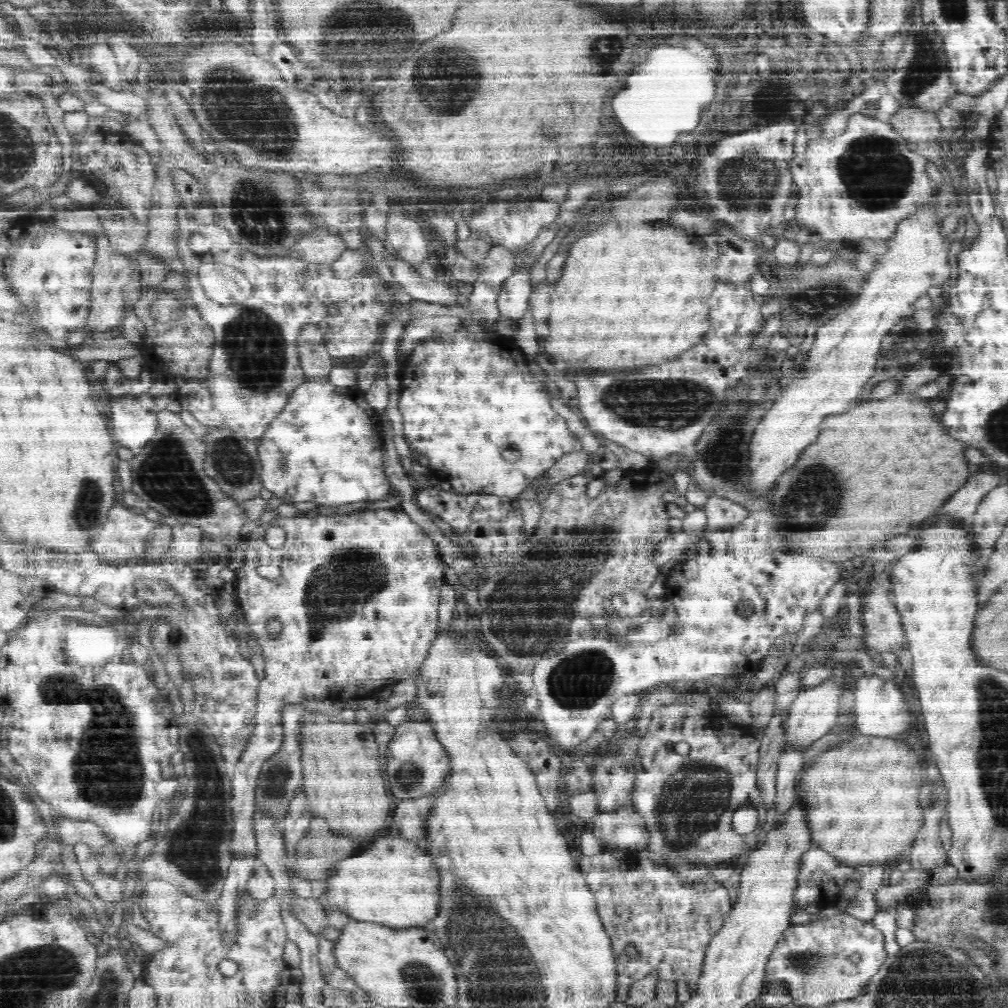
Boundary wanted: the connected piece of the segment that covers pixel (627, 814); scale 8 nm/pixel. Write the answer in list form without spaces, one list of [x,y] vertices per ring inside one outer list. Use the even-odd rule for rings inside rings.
[[[628,802],[613,811],[599,811],[592,819],[592,831],[603,846],[625,848],[631,853],[646,852],[652,840],[646,821]]]

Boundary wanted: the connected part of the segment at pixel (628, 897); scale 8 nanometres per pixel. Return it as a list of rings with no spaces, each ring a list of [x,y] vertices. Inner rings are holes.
[[[602,853],[596,856],[582,856],[580,869],[597,899],[597,911],[600,912],[606,931],[610,933],[617,956],[619,1002],[627,1000],[627,986],[633,980],[646,976],[656,965],[660,967],[659,979],[684,980],[693,992],[701,979],[711,938],[720,930],[726,915],[731,911],[730,891],[724,883],[718,882],[712,873],[708,873],[701,881],[686,882],[666,864],[658,866],[658,860],[654,857],[650,860],[642,858],[638,860],[638,864],[628,868],[610,868],[610,855]],[[627,945],[636,946],[639,955],[629,958],[624,951]]]

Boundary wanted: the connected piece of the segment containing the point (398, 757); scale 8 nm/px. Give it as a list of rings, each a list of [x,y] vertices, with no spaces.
[[[418,714],[395,726],[394,734],[386,751],[388,791],[394,794],[395,800],[434,794],[438,786],[442,786],[454,772],[450,752],[436,736],[438,734],[436,724],[428,720],[424,714],[422,716]]]

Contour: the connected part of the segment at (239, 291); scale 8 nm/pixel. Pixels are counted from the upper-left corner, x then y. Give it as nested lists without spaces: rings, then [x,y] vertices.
[[[205,258],[197,268],[196,278],[212,300],[222,304],[243,301],[251,295],[253,285],[240,269]]]

